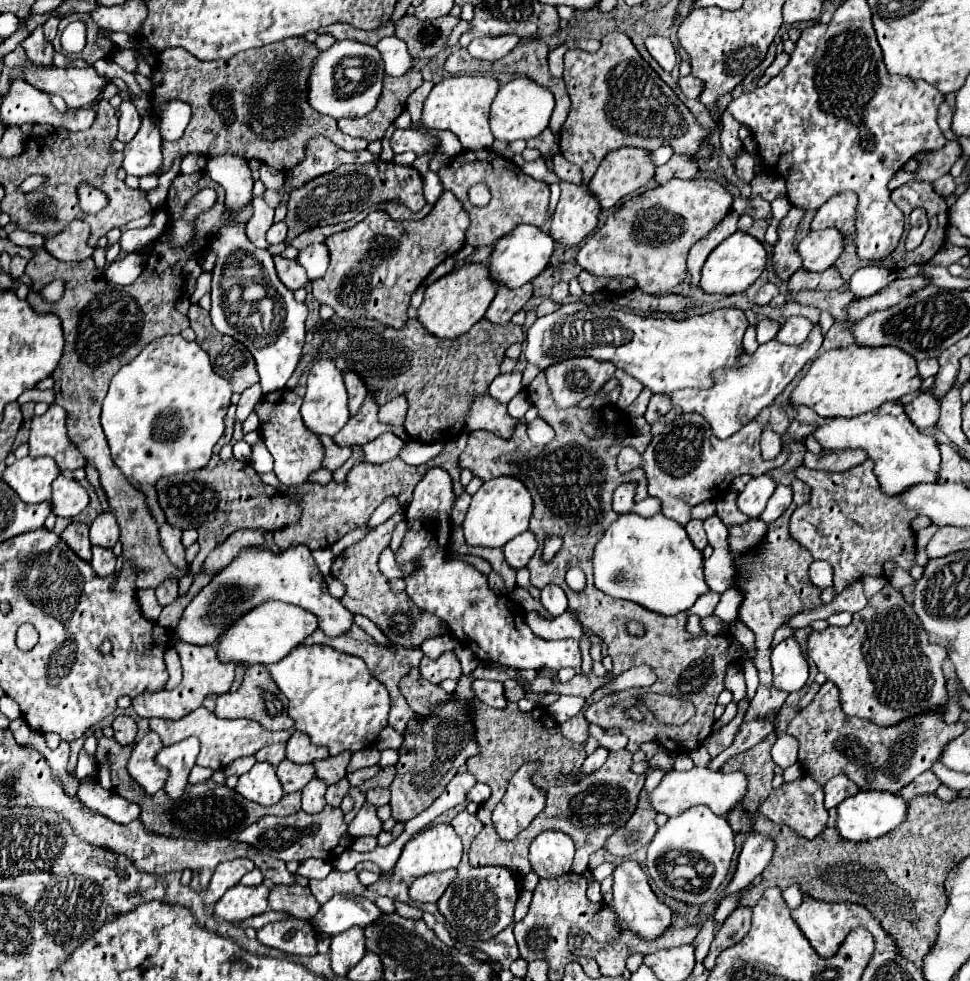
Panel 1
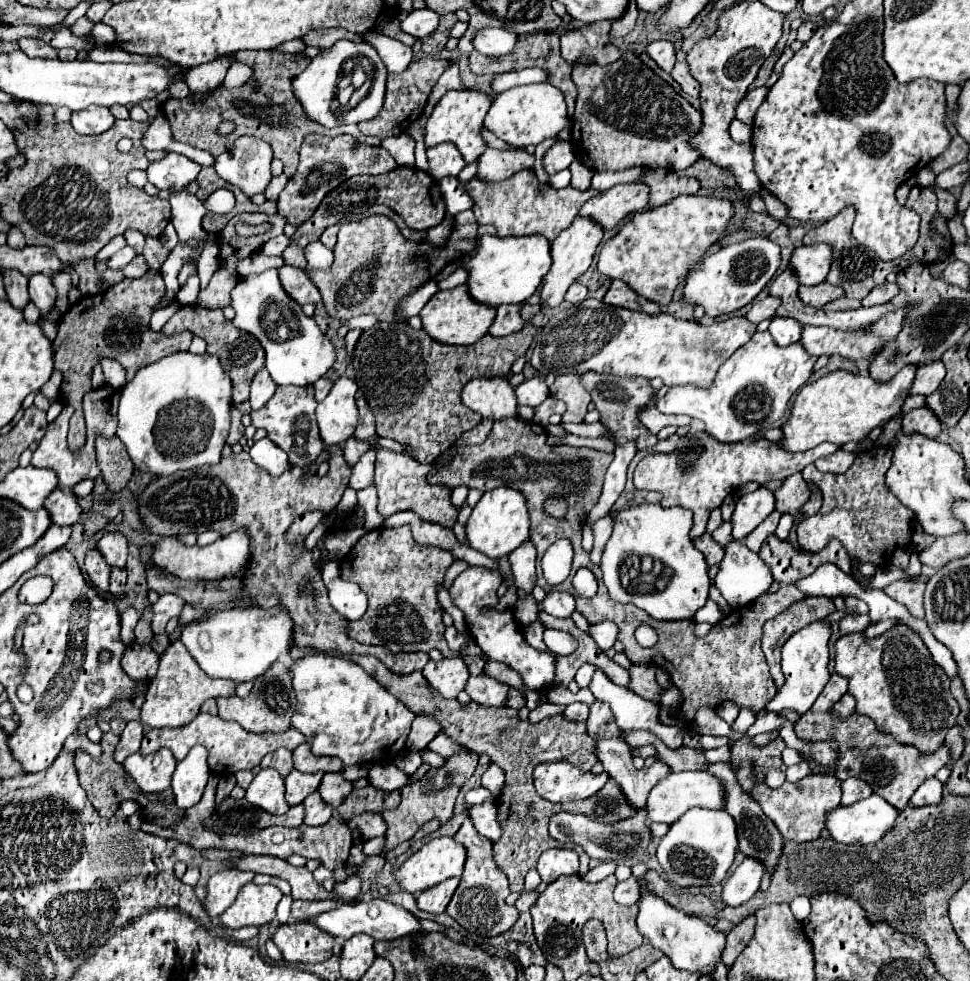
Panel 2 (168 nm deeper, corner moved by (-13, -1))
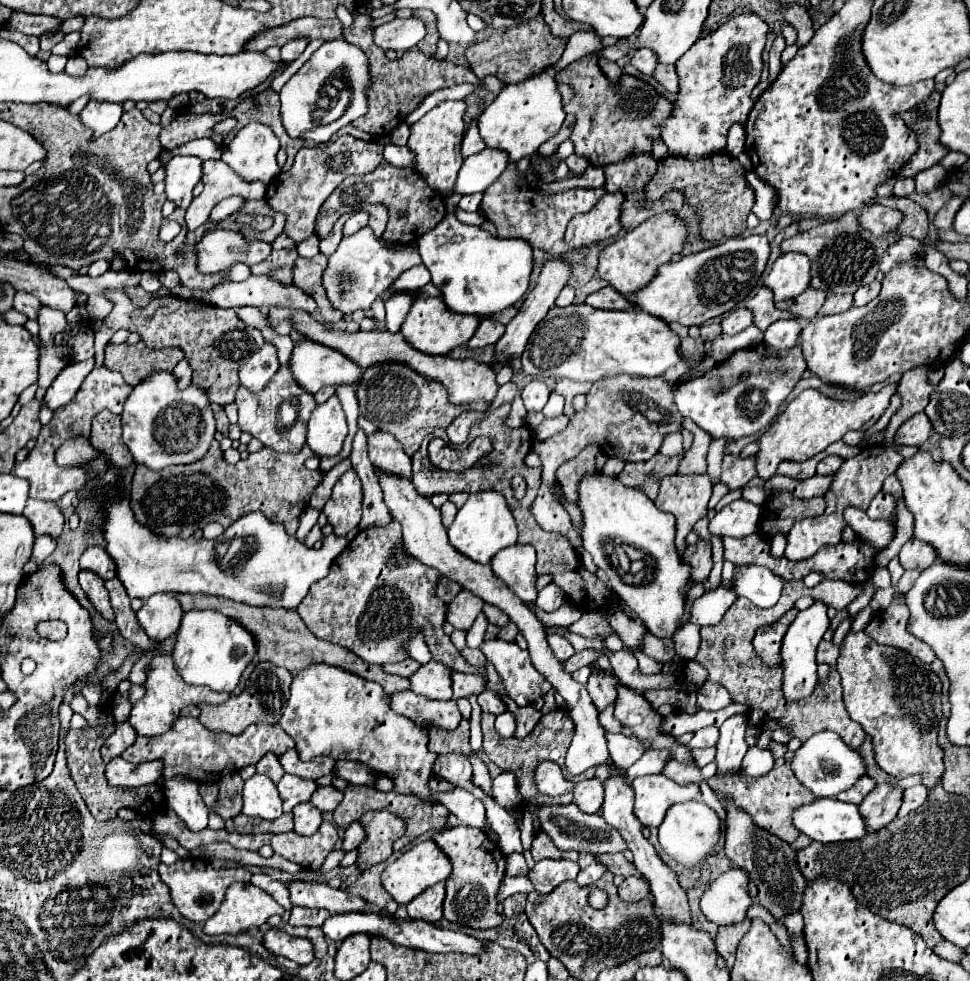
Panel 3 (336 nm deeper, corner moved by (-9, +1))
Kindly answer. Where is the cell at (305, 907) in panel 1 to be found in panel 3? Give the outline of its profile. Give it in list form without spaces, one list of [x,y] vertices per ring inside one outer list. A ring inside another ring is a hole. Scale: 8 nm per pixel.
[[[293,907],[289,923],[291,925],[317,925],[321,927],[323,921],[329,917],[327,909],[309,909],[309,907]]]

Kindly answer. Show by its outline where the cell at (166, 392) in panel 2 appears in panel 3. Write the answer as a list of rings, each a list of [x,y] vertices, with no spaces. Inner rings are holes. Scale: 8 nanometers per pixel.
[[[153,371],[133,387],[123,405],[121,425],[123,443],[129,447],[135,463],[149,469],[165,469],[169,465],[199,461],[215,439],[215,417],[209,395],[193,383],[179,389],[177,377],[173,377],[171,371]]]

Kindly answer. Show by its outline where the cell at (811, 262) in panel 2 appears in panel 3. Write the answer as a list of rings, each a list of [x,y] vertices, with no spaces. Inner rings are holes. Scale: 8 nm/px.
[[[781,253],[763,285],[773,289],[775,301],[797,297],[811,285],[809,257],[805,253]]]

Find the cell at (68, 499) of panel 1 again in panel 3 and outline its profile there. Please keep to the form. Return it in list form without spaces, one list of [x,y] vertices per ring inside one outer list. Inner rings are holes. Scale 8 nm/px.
[[[29,499],[25,507],[25,517],[29,517],[35,535],[51,535],[59,537],[65,525],[65,517],[59,509],[57,503],[53,501],[39,501],[39,499]]]

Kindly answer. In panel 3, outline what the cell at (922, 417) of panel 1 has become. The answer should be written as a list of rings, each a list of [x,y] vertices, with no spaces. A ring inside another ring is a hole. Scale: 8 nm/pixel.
[[[917,413],[899,427],[899,431],[895,435],[895,443],[897,445],[917,445],[919,447],[931,437],[931,431],[933,431],[933,425],[927,419],[927,415]]]

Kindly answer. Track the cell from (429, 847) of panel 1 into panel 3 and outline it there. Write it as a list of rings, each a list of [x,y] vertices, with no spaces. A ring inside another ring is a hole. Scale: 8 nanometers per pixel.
[[[429,839],[429,841],[417,843],[413,849],[405,851],[397,861],[387,865],[381,875],[381,883],[397,903],[409,903],[413,897],[423,893],[427,887],[431,887],[439,881],[447,881],[451,869],[453,869],[453,865],[451,865],[449,857],[445,857],[445,853],[437,847],[437,843],[433,839]]]

